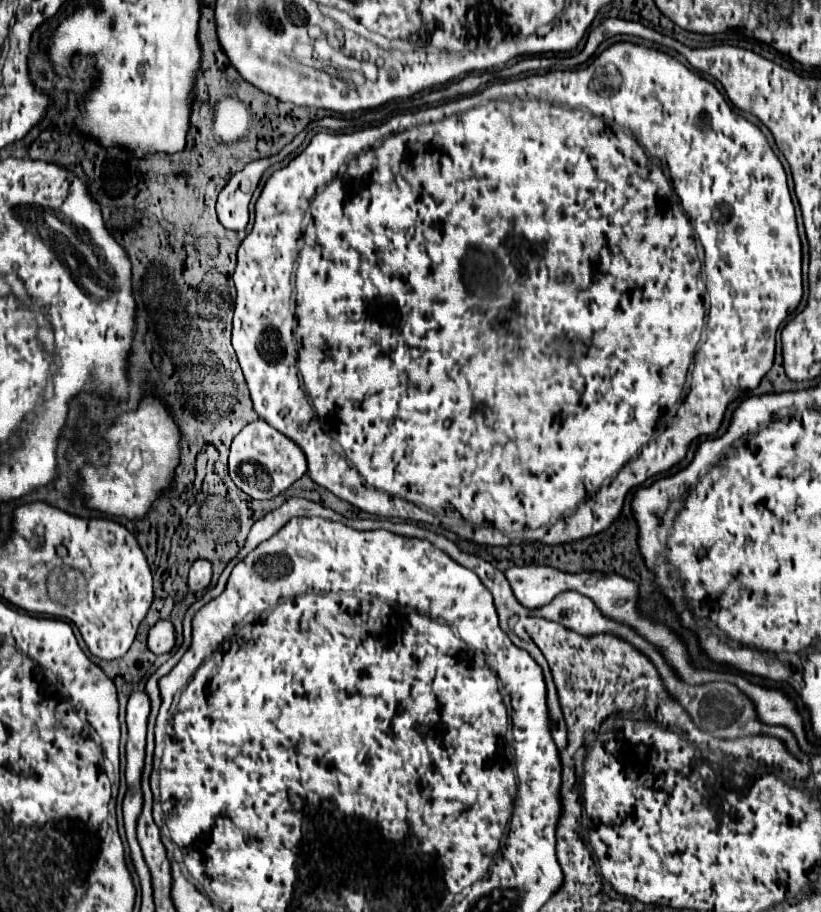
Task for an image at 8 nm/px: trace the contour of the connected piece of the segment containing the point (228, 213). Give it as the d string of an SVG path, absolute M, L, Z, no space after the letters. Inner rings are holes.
M308 129L297 135L278 154L255 160L247 164L243 170L233 174L227 186L221 190L217 200L217 216L219 222L229 230L245 230L249 222L249 200L261 180L261 174L273 164L285 159L296 150L304 141Z

